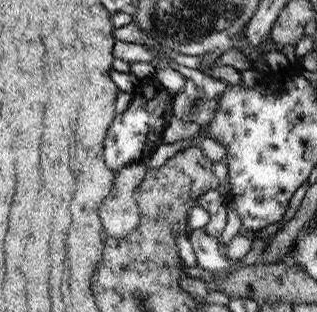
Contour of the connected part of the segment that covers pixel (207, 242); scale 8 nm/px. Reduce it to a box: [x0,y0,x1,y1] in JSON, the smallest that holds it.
[188,227,242,272]

